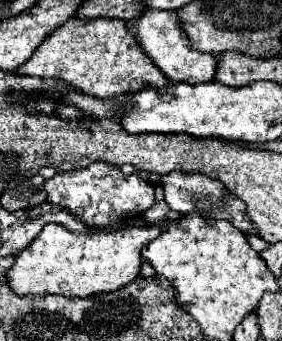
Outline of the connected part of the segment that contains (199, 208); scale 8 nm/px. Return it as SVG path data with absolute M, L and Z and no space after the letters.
M172 171L172 173L166 173L162 175L160 179L160 185L164 187L164 201L168 203L168 207L172 211L178 211L182 215L200 215L204 219L228 219L232 221L234 227L238 227L242 233L248 233L252 223L248 219L242 219L242 221L236 221L236 219L230 219L226 207L228 207L228 193L222 191L220 187L220 181L218 179L210 179L206 175L200 175L200 173L180 173L180 171Z

